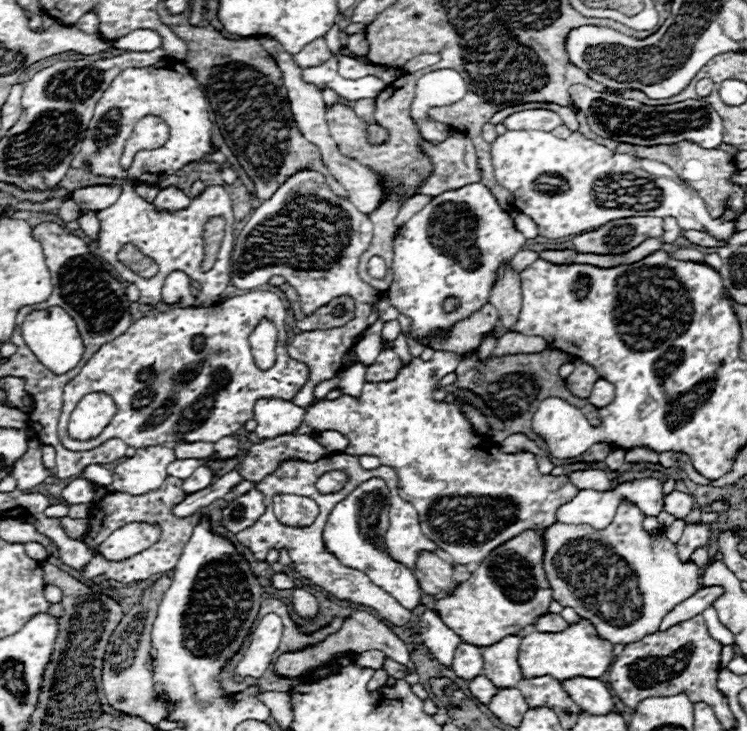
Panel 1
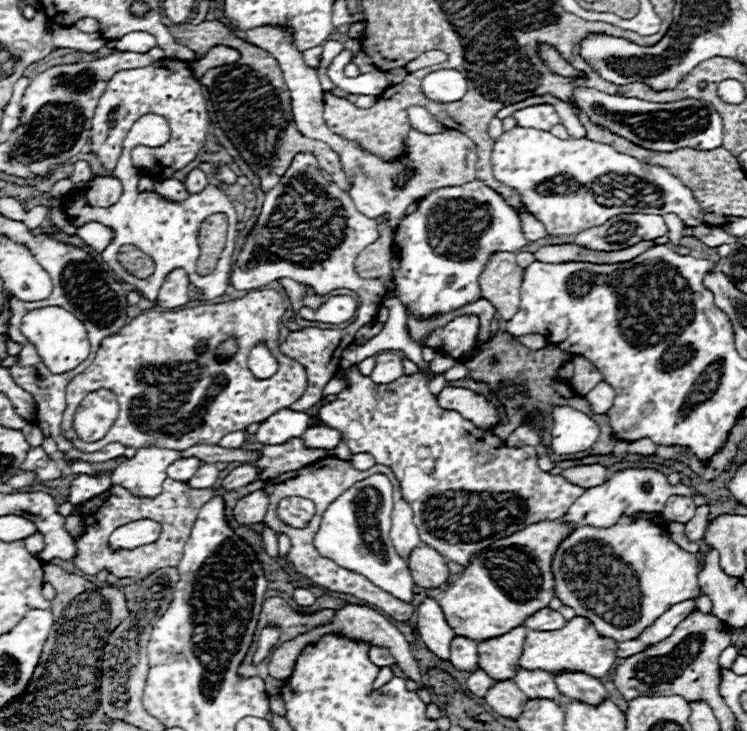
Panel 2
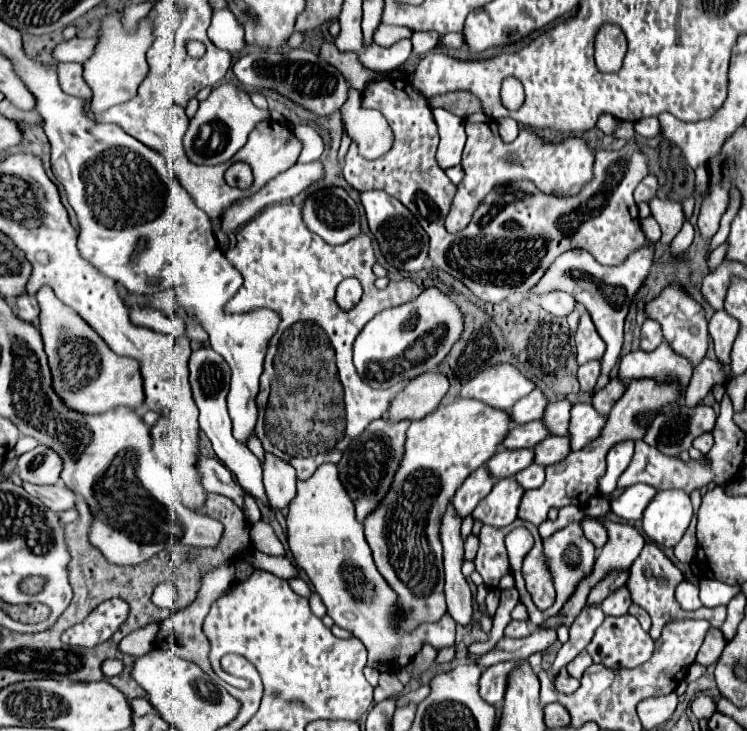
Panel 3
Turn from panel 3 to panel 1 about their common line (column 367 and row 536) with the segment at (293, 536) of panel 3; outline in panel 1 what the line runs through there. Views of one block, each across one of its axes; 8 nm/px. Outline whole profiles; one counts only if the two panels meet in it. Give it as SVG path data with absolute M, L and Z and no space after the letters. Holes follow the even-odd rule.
M622 500L620 508L616 510L614 520L602 528L596 530L590 524L560 524L554 522L544 530L544 572L552 590L552 596L556 602L560 602L564 608L574 608L584 620L592 622L592 626L598 630L598 634L604 640L610 640L610 644L630 644L638 642L648 634L654 634L660 628L660 620L674 610L680 602L688 600L688 596L694 596L700 588L698 576L700 570L690 560L688 564L682 564L678 560L678 552L670 540L650 542L650 534L642 528L644 512L630 500Z

